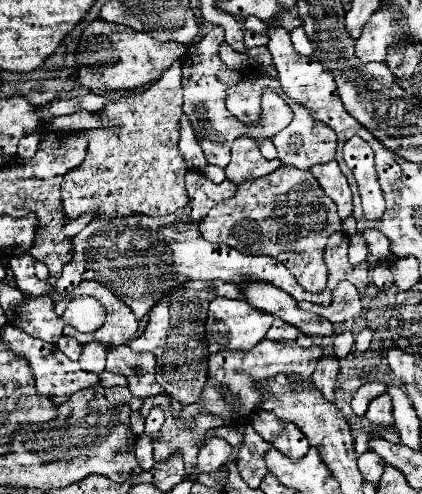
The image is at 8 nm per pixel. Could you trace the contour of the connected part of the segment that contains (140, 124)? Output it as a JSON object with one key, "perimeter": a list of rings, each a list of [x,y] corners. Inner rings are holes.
{"perimeter":[[[175,62],[155,84],[147,86],[147,90],[135,90],[137,94],[129,94],[119,98],[117,102],[107,104],[99,118],[107,122],[117,122],[121,126],[85,130],[89,138],[87,158],[85,162],[71,170],[63,178],[63,208],[69,218],[77,218],[79,214],[97,210],[99,218],[115,218],[115,216],[131,216],[131,214],[147,214],[147,216],[167,216],[187,204],[185,190],[185,174],[187,164],[177,148],[179,144],[179,122],[181,122],[181,106],[183,106],[183,90],[181,90],[181,62]]]}

